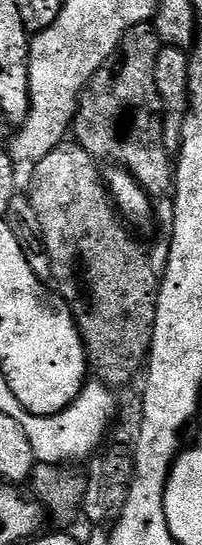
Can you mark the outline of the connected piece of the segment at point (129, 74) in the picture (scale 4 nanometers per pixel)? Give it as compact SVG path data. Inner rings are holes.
M140 24L121 39L115 55L89 79L89 85L81 93L77 106L77 114L73 117L72 135L76 143L87 150L98 161L110 160L113 166L120 166L139 182L142 190L151 198L165 198L175 188L175 168L171 163L171 153L165 148L165 113L159 98L159 86L155 84L155 62L159 58L163 45L161 39L149 24ZM121 116L129 116L133 124L129 124L129 132L121 136L117 132L117 124L121 124Z

